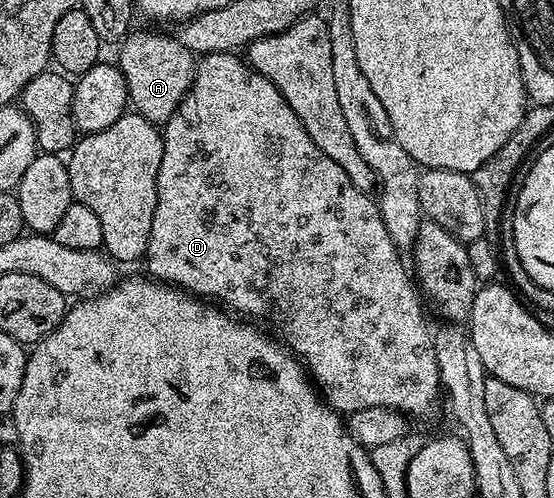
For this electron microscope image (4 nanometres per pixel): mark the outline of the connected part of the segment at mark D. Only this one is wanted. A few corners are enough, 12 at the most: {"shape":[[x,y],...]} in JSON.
{"shape":[[212,51],[146,274],[264,319],[334,411],[429,414],[378,202]]}

